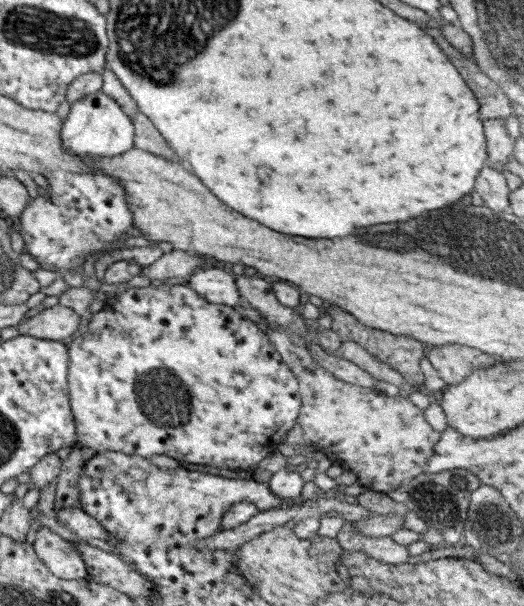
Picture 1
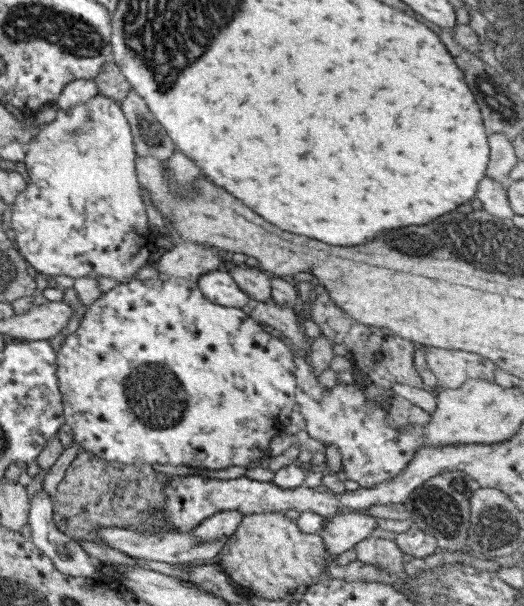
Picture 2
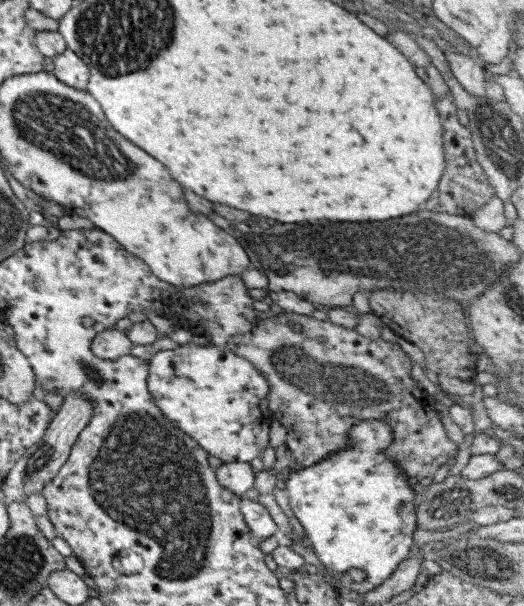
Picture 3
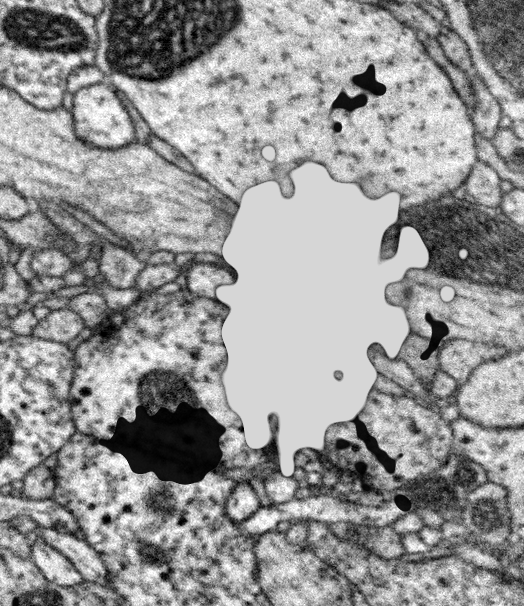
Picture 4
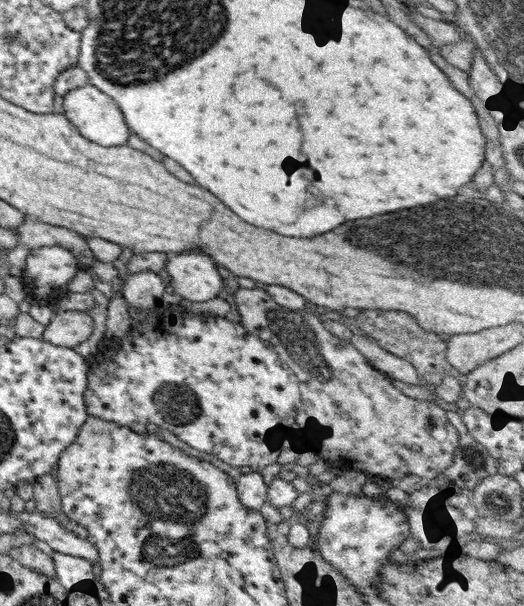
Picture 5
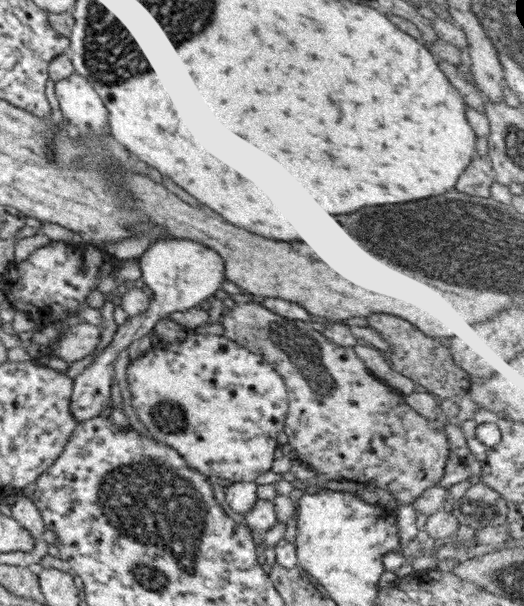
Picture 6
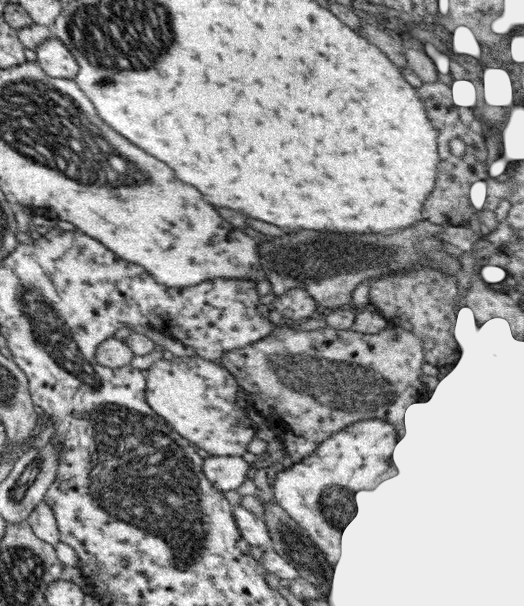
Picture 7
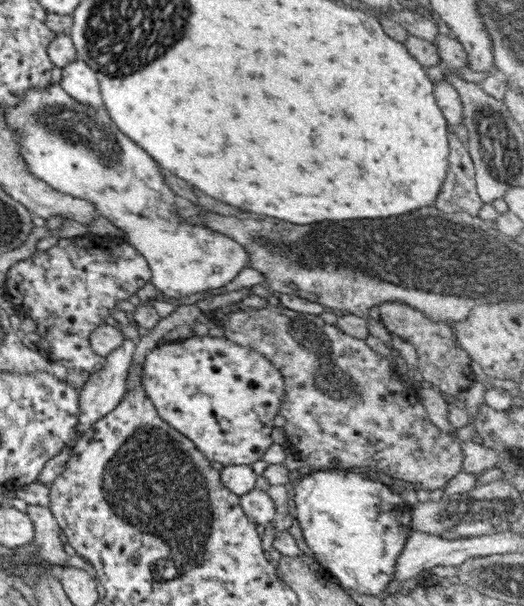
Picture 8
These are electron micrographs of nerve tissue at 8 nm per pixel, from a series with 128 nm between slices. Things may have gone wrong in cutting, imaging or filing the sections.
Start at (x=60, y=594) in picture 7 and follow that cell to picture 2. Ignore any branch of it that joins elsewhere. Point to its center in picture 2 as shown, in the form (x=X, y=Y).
(x=65, y=553)

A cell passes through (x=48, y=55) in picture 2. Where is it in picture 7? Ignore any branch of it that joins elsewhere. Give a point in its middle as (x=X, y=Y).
(x=0, y=49)

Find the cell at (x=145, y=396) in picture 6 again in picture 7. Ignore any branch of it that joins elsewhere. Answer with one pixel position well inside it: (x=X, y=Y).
(x=194, y=397)

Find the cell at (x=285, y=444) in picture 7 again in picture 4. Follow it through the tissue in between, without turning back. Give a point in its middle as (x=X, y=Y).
(x=384, y=439)

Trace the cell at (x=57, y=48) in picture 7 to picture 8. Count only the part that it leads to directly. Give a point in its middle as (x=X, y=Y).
(x=76, y=78)

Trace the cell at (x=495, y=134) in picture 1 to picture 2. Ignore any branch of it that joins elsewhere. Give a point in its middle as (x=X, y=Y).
(x=502, y=160)

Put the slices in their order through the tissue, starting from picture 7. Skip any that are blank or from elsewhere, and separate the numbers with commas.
7, 3, 8, 6, 5, 4, 1, 2

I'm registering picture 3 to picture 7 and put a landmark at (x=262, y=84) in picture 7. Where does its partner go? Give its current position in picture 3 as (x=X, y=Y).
(x=261, y=83)

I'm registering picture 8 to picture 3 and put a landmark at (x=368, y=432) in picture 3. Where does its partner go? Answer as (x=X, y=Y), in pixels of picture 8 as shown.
(x=366, y=433)

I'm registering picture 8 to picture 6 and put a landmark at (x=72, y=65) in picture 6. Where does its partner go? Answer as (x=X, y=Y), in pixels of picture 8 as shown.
(x=81, y=60)

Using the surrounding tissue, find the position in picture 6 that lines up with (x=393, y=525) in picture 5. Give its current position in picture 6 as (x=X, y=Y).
(x=374, y=537)

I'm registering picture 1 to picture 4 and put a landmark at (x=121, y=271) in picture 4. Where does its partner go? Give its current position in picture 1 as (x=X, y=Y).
(x=119, y=270)

